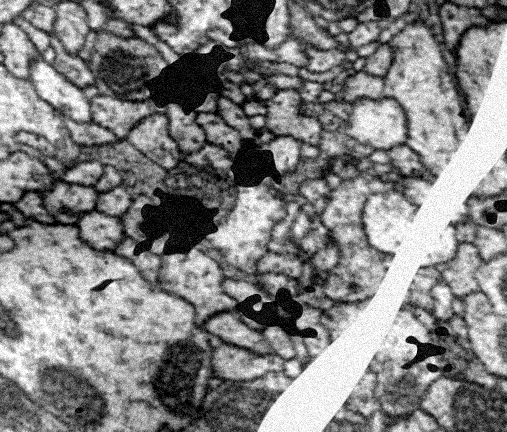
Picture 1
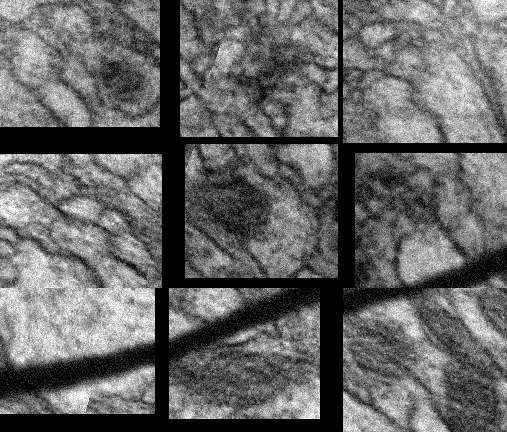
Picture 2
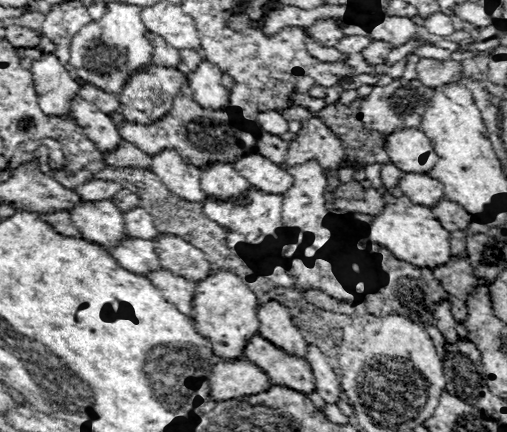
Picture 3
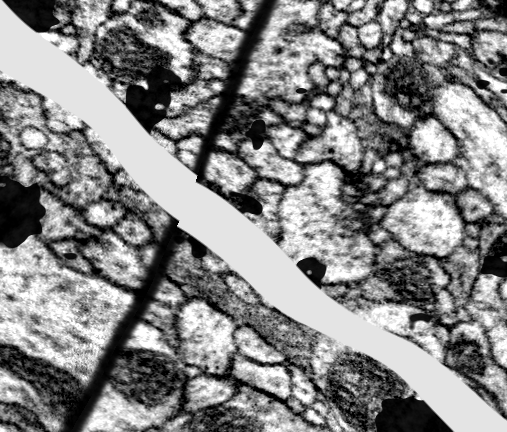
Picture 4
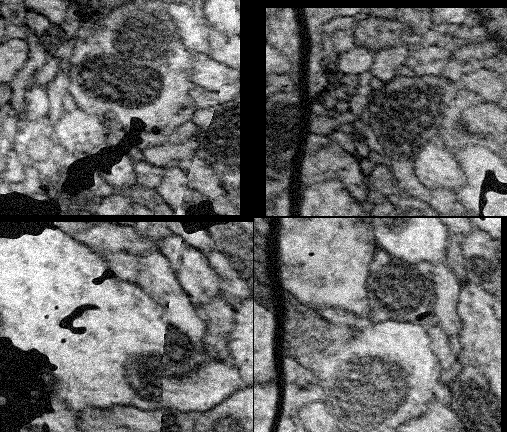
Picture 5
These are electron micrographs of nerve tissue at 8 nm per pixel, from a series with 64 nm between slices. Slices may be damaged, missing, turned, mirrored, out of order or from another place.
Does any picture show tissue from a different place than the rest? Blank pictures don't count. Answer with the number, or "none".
none

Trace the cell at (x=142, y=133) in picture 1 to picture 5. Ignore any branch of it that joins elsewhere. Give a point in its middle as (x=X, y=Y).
(x=177, y=188)

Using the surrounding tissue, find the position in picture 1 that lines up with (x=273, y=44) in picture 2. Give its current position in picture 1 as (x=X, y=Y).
(x=258, y=59)

